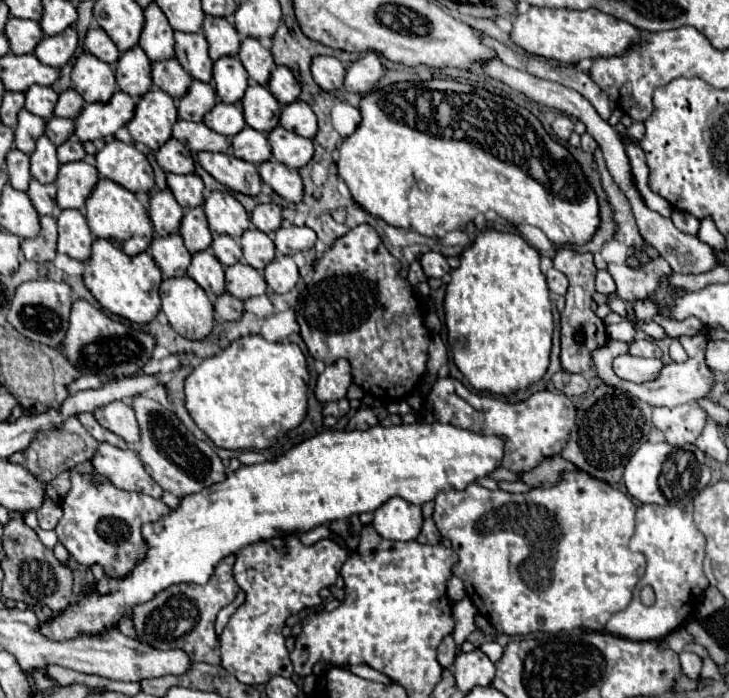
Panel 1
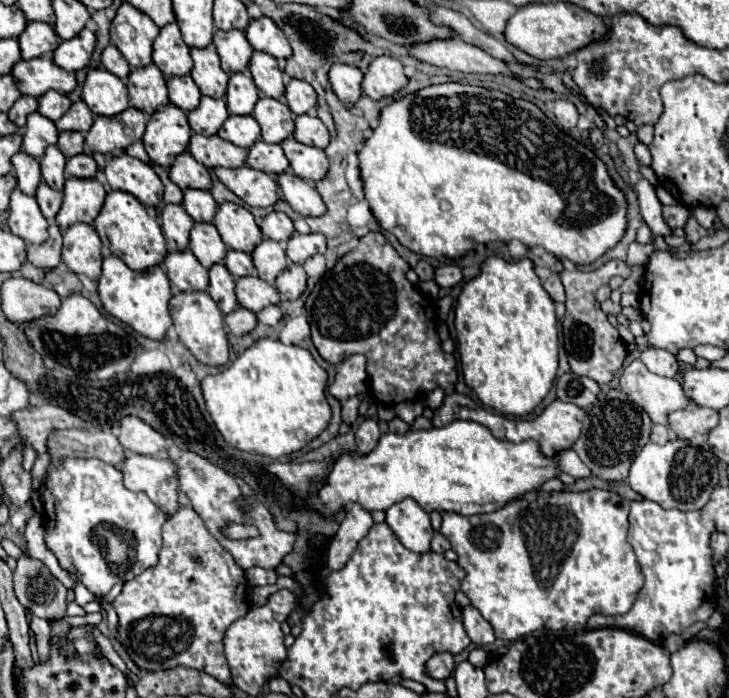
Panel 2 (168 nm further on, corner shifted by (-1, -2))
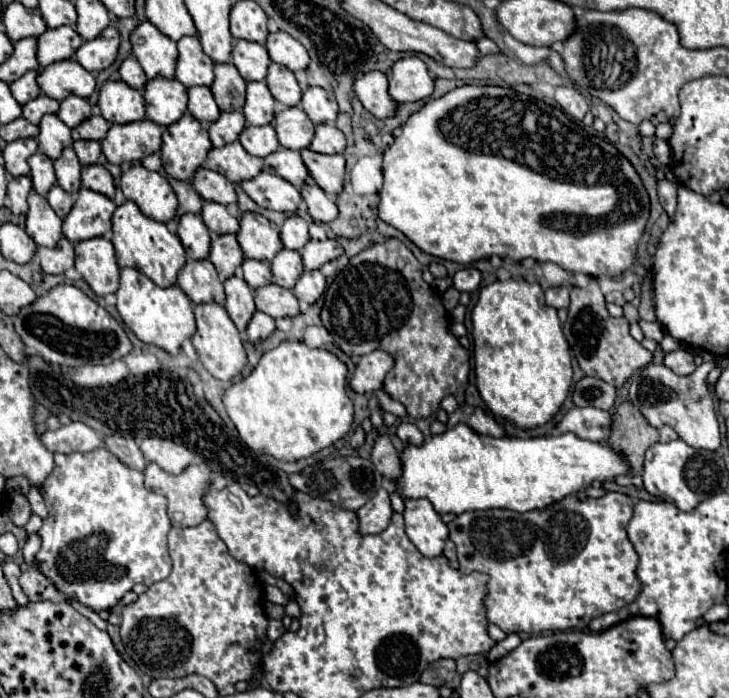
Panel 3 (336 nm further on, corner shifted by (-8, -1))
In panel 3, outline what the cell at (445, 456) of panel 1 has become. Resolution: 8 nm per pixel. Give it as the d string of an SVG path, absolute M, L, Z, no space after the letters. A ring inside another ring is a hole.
M457 424L443 434L435 434L429 440L423 440L421 446L405 444L399 452L401 476L397 478L397 488L403 500L407 498L429 498L433 508L439 514L463 514L469 510L489 510L489 508L507 508L515 512L527 512L535 508L545 508L567 494L581 492L591 482L613 480L619 474L627 474L629 464L615 454L609 446L601 442L581 440L575 434L567 432L561 436L541 436L541 438L493 438L481 436L467 424Z

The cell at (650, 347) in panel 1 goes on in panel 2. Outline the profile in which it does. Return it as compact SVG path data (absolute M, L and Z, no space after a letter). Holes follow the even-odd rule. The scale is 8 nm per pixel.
M648 347L640 361L652 371L652 373L658 373L658 375L664 375L664 377L676 377L680 373L680 363L678 359L670 353L670 351L664 351L664 349L656 349L656 347Z

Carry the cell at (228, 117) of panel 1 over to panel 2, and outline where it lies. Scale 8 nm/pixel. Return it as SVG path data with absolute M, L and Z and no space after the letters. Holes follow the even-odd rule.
M230 115L218 135L238 147L250 149L256 141L260 141L260 125L254 117L234 117Z

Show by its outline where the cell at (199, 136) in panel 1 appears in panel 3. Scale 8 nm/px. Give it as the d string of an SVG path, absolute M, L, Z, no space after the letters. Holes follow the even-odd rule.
M239 142L225 144L221 148L211 148L205 160L205 168L211 168L231 182L241 182L257 176L263 168L263 158L249 156Z

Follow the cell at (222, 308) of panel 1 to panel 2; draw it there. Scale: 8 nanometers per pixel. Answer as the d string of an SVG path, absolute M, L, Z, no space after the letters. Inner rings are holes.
M238 307L234 313L226 315L224 321L226 321L226 327L228 327L236 337L242 337L242 335L250 333L250 331L258 325L256 315L254 315L252 311L244 309L244 307Z

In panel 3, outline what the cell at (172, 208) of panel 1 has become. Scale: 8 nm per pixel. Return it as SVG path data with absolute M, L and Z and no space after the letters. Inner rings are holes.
M183 214L179 218L179 228L177 228L177 236L181 238L181 244L187 252L187 260L203 260L209 256L209 230L203 224L203 220L199 216L189 216Z

